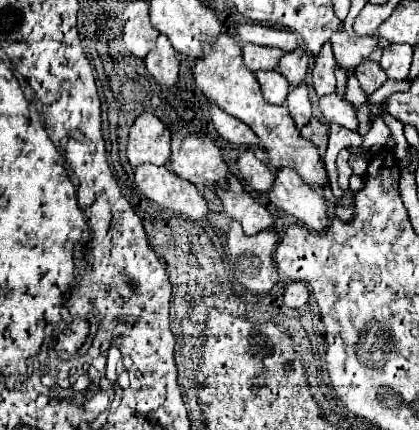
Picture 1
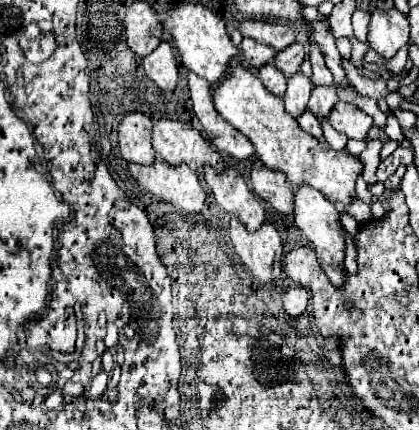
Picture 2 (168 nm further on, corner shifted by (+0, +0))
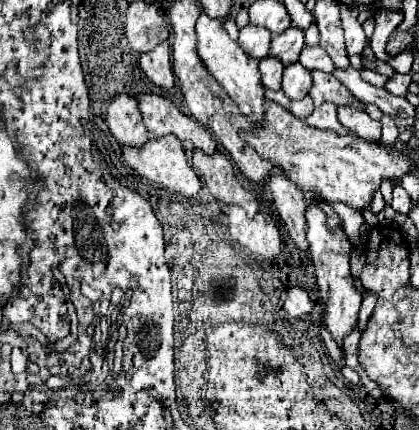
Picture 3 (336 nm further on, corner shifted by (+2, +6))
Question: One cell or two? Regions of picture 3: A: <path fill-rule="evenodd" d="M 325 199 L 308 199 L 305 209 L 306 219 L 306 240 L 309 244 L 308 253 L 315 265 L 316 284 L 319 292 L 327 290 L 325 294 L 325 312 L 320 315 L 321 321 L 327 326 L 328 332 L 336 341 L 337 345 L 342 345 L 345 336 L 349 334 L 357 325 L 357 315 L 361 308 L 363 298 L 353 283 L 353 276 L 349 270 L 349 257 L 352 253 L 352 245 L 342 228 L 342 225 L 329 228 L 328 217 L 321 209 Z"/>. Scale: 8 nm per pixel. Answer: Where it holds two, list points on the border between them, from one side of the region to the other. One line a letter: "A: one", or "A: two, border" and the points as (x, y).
A: one

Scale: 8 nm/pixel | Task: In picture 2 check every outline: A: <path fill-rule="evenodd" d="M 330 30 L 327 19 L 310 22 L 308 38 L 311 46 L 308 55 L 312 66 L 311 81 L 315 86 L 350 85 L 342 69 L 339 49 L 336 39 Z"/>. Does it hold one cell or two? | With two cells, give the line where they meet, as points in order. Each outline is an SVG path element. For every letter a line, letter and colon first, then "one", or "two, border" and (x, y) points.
A: two, border (311, 42), (313, 41), (320, 49), (324, 64), (334, 82)

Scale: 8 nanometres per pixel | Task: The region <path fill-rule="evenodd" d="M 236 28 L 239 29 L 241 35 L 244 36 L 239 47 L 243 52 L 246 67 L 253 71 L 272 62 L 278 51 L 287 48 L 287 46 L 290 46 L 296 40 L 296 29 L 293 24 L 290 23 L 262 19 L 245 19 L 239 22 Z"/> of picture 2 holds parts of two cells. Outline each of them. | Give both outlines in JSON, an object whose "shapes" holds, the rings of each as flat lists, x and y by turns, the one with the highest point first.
{"shapes":[[[245,19,236,26,241,35,266,43,277,51,295,42,296,29,293,24,262,19]],[[248,37,242,38,239,47,243,52,246,67,253,71,256,71,266,64,269,64,269,62,272,62,278,52,276,48,272,48,266,43]]]}

